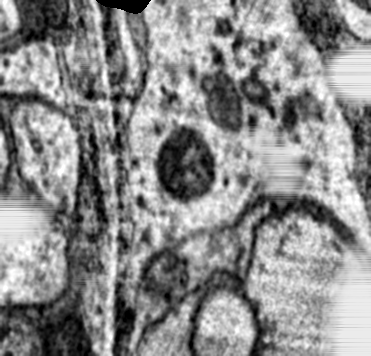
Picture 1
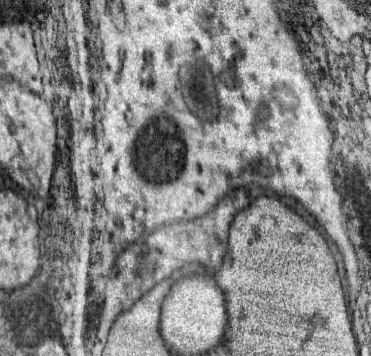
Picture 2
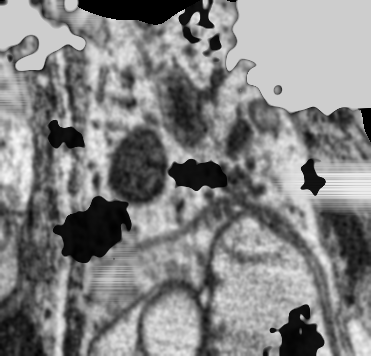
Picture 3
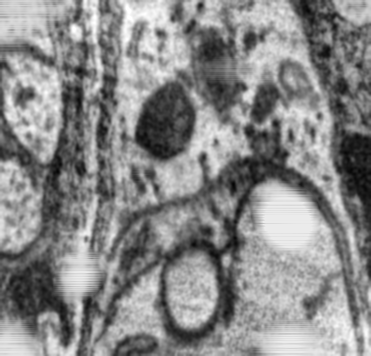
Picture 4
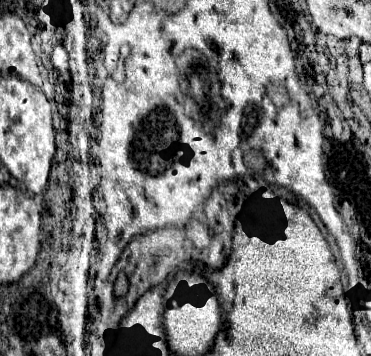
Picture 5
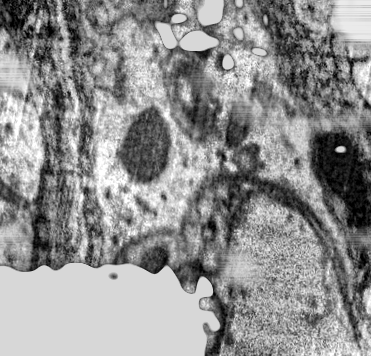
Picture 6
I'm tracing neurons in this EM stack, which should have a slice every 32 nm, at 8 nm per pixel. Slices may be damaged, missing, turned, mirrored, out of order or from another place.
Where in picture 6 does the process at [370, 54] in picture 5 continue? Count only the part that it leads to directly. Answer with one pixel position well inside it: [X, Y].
[355, 50]

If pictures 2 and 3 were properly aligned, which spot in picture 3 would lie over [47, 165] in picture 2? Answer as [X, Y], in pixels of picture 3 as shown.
[28, 184]

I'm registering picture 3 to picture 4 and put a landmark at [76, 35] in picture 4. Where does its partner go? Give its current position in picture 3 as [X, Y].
[43, 81]

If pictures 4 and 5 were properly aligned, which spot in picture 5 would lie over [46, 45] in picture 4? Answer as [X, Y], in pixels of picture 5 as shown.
[32, 74]

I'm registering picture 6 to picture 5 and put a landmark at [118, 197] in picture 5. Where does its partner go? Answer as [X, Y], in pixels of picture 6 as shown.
[112, 205]

